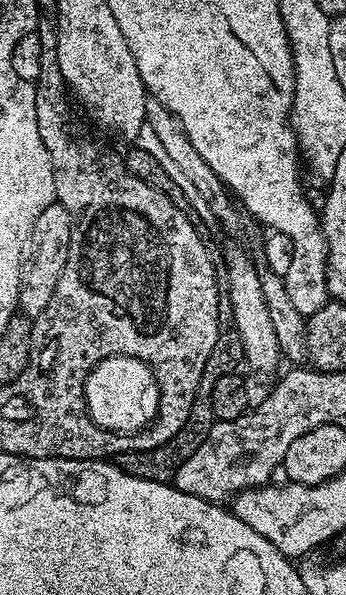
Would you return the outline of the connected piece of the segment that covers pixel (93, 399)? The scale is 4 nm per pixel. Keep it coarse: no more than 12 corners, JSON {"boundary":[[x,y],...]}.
{"boundary":[[111,356],[88,372],[92,420],[131,435],[159,415],[151,365]]}

